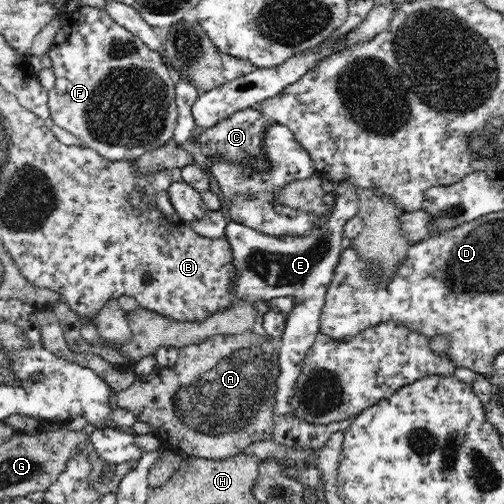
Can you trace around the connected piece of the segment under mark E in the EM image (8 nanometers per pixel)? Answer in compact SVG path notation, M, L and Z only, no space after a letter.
M318 179L323 193L334 195L333 211L325 220L310 229L306 234L298 236L270 236L262 231L246 225L228 222L224 236L233 248L234 264L240 278L236 280L238 300L254 301L274 300L287 297L296 301L294 308L287 314L268 311L264 314L263 326L266 334L280 340L280 349L276 355L275 404L273 408L272 442L288 449L302 451L320 451L336 432L344 432L350 426L351 419L330 424L308 424L292 414L291 398L295 381L302 372L302 362L317 334L321 331L321 313L326 301L326 292L332 282L336 264L340 260L345 246L344 224L359 212L358 190L353 182L338 183Z

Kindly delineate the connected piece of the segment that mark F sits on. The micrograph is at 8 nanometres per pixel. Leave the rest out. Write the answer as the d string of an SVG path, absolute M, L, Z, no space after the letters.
M80 5L72 12L65 12L62 15L62 25L57 31L54 41L47 52L50 59L53 60L53 73L55 74L54 88L48 92L50 117L53 124L71 132L77 136L86 148L95 150L103 159L108 162L117 163L120 160L135 161L146 152L156 150L168 143L173 138L174 129L178 120L178 107L175 101L176 79L169 70L165 58L158 52L151 49L149 45L144 44L140 38L130 32L128 29L119 25L105 9L99 9L93 6Z

